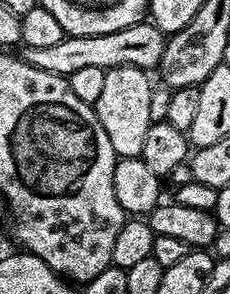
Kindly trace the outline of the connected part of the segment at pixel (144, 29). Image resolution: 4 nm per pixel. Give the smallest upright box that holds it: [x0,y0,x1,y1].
[23,21,165,76]

